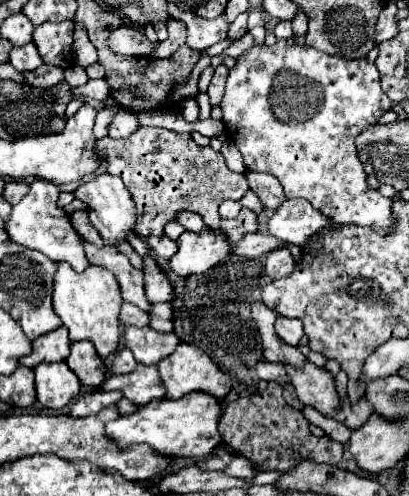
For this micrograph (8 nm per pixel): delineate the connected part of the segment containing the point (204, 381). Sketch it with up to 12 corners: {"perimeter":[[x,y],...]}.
{"perimeter":[[179,343],[157,367],[169,399],[221,399],[233,381],[203,349]]}

